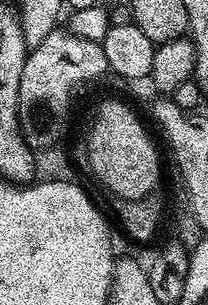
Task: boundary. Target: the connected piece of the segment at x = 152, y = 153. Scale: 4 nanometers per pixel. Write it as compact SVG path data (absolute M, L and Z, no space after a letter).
M107 100L100 106L87 136L87 164L120 201L145 199L160 187L159 152L138 114L119 100Z

